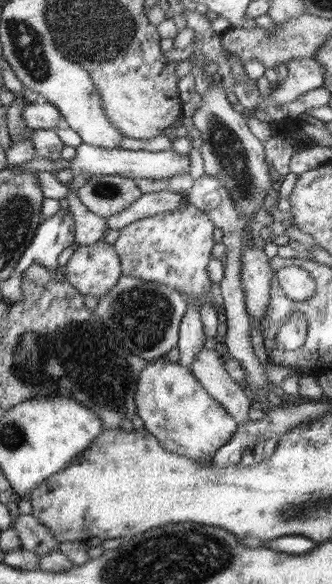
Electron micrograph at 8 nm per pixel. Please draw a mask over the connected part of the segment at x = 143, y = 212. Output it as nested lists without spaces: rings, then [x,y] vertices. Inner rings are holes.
[[[171,191],[143,193],[131,206],[119,214],[106,218],[106,221],[109,229],[121,231],[124,226],[147,218],[147,216],[181,210],[188,204],[190,204],[188,198],[181,193]]]

